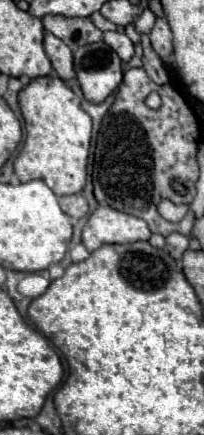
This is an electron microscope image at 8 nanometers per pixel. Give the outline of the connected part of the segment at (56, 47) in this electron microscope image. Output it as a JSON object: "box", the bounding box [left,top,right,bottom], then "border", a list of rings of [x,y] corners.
{"box":[44,32,74,80],"border":[[[50,32],[44,34],[44,52],[48,54],[54,70],[62,80],[74,78],[74,64],[72,64],[72,50]]]}

